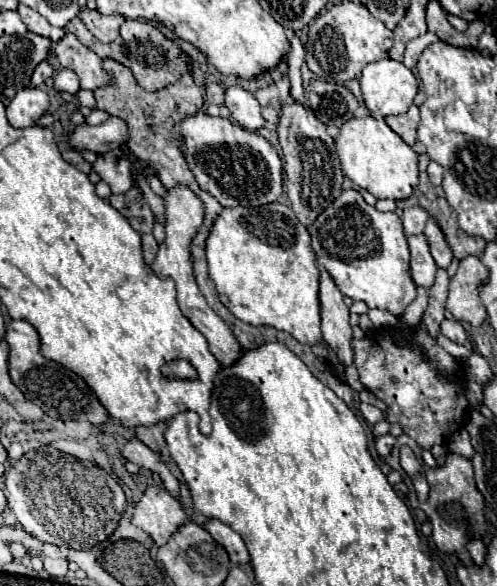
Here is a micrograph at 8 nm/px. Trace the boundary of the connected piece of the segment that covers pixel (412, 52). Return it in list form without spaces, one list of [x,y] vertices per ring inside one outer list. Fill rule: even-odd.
[[[425,33],[425,35],[409,41],[409,43],[407,43],[407,49],[405,49],[405,59],[403,59],[403,63],[405,63],[409,69],[413,69],[415,63],[417,63],[417,59],[419,59],[419,55],[421,55],[421,51],[423,51],[425,47],[429,47],[431,43],[435,43],[435,41],[437,41],[437,37],[435,37],[433,33]]]

